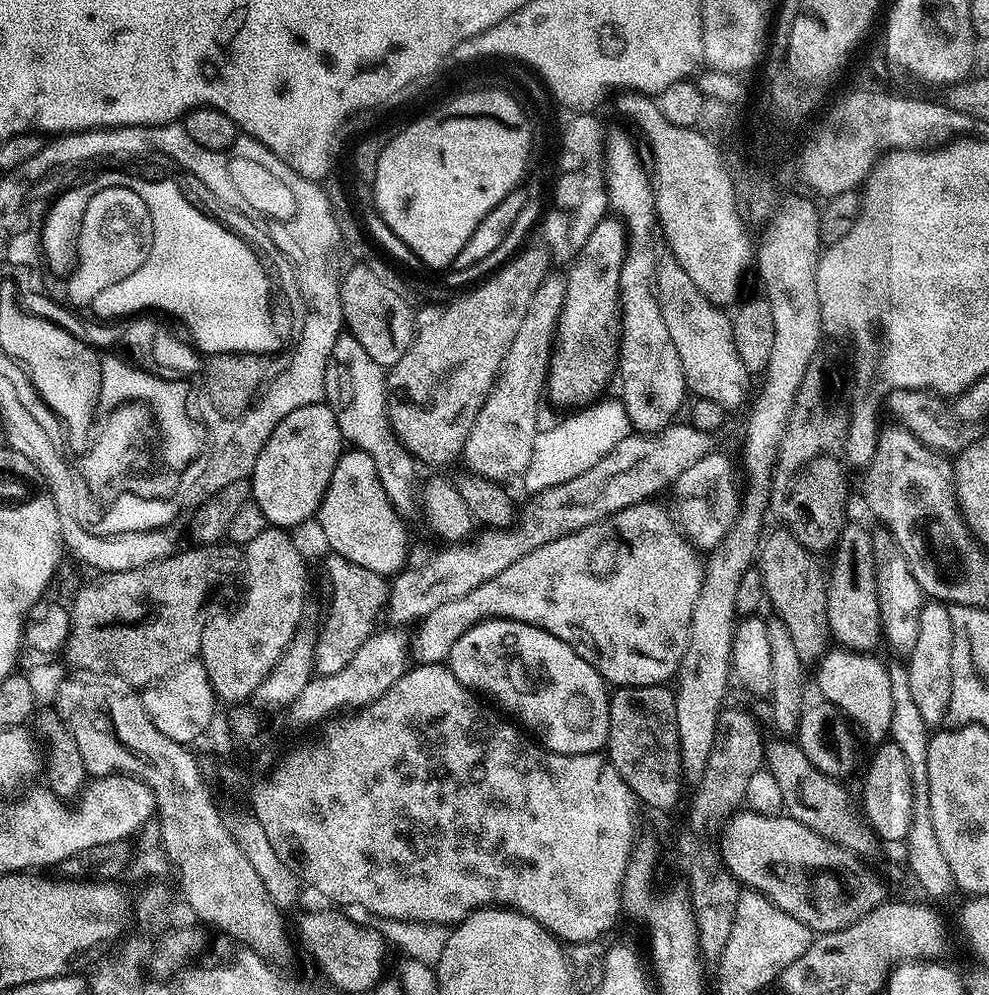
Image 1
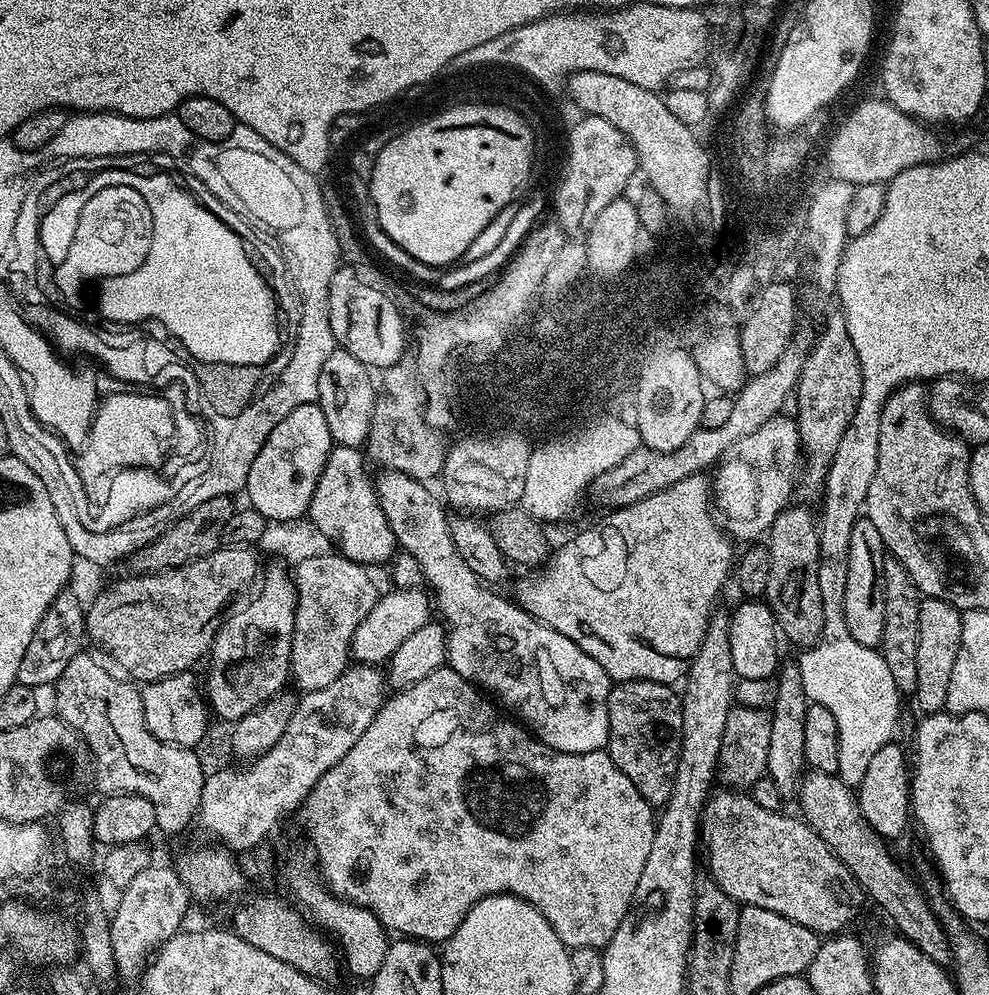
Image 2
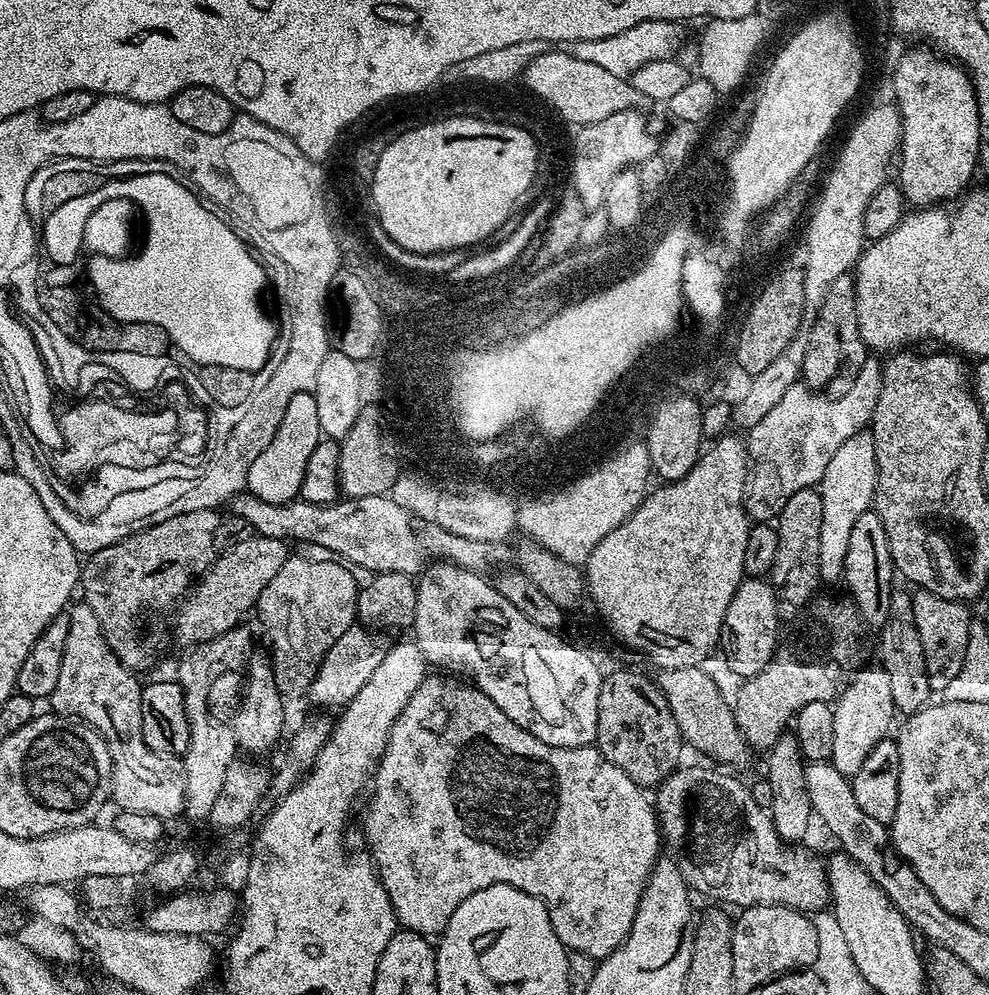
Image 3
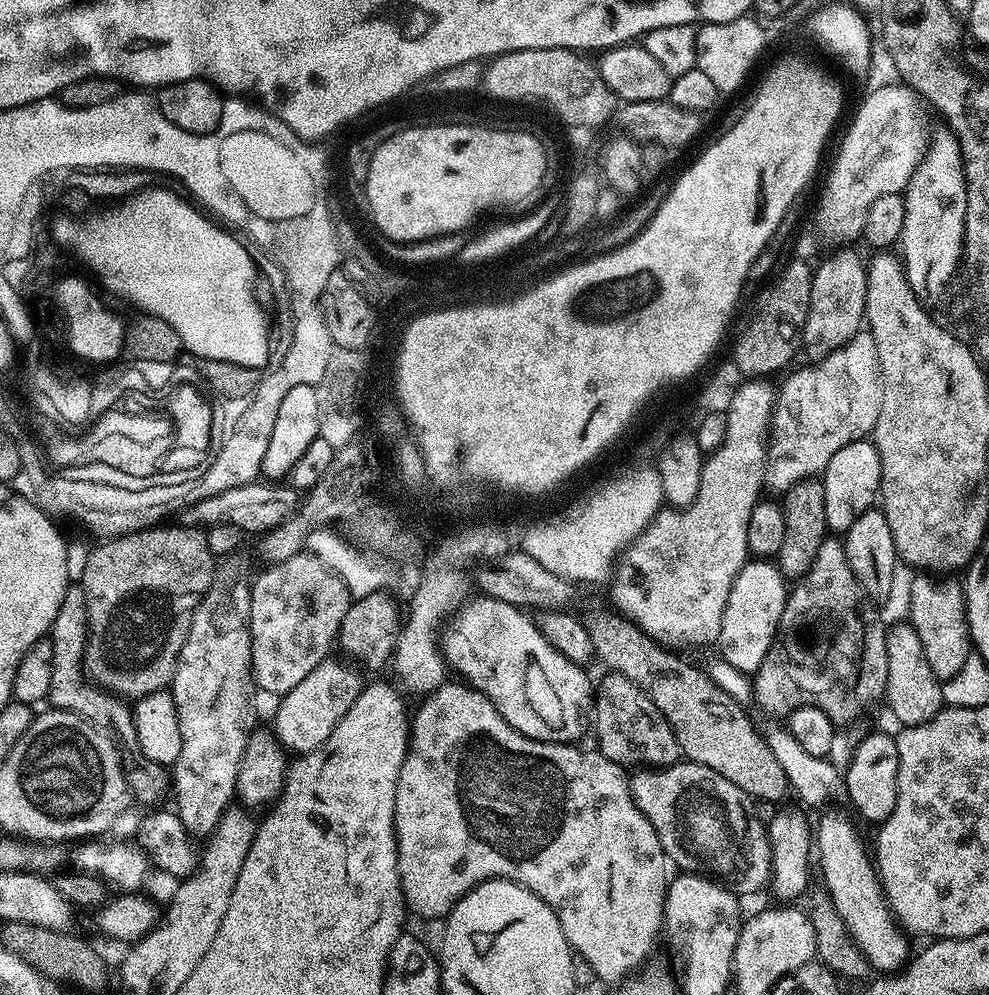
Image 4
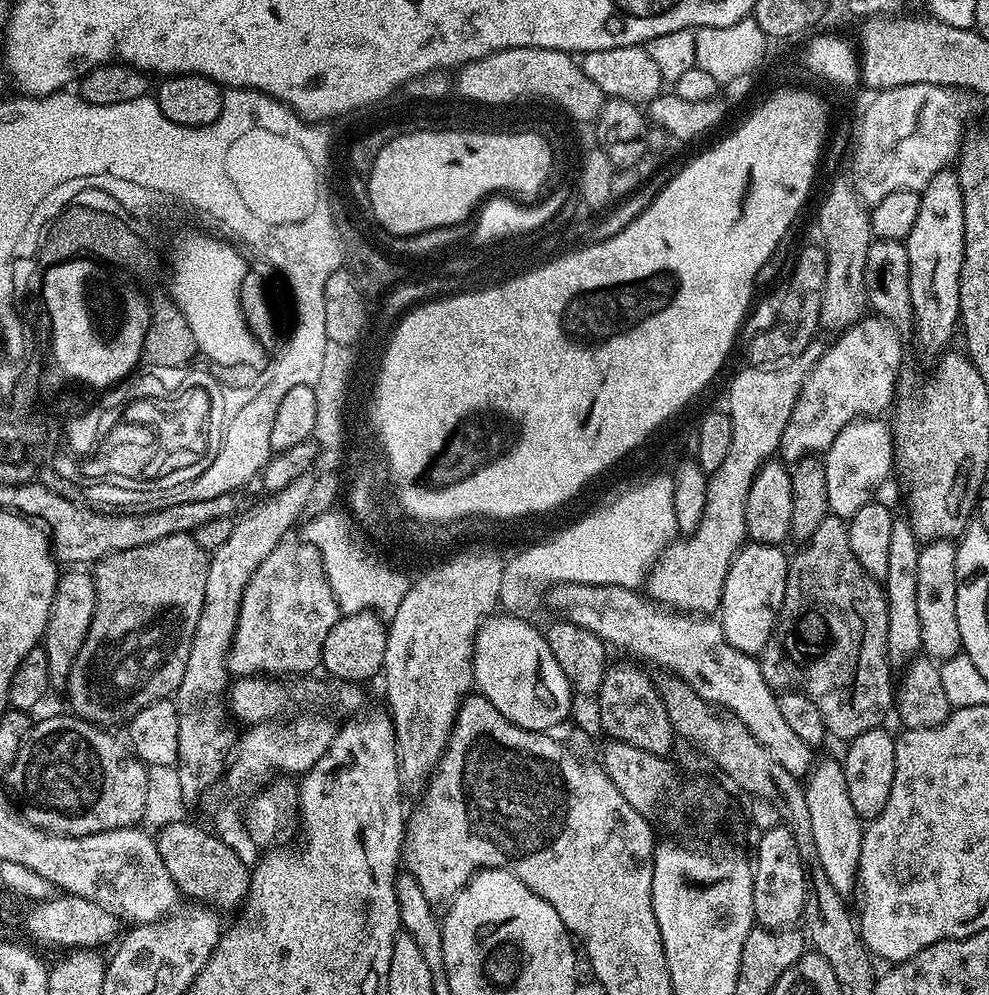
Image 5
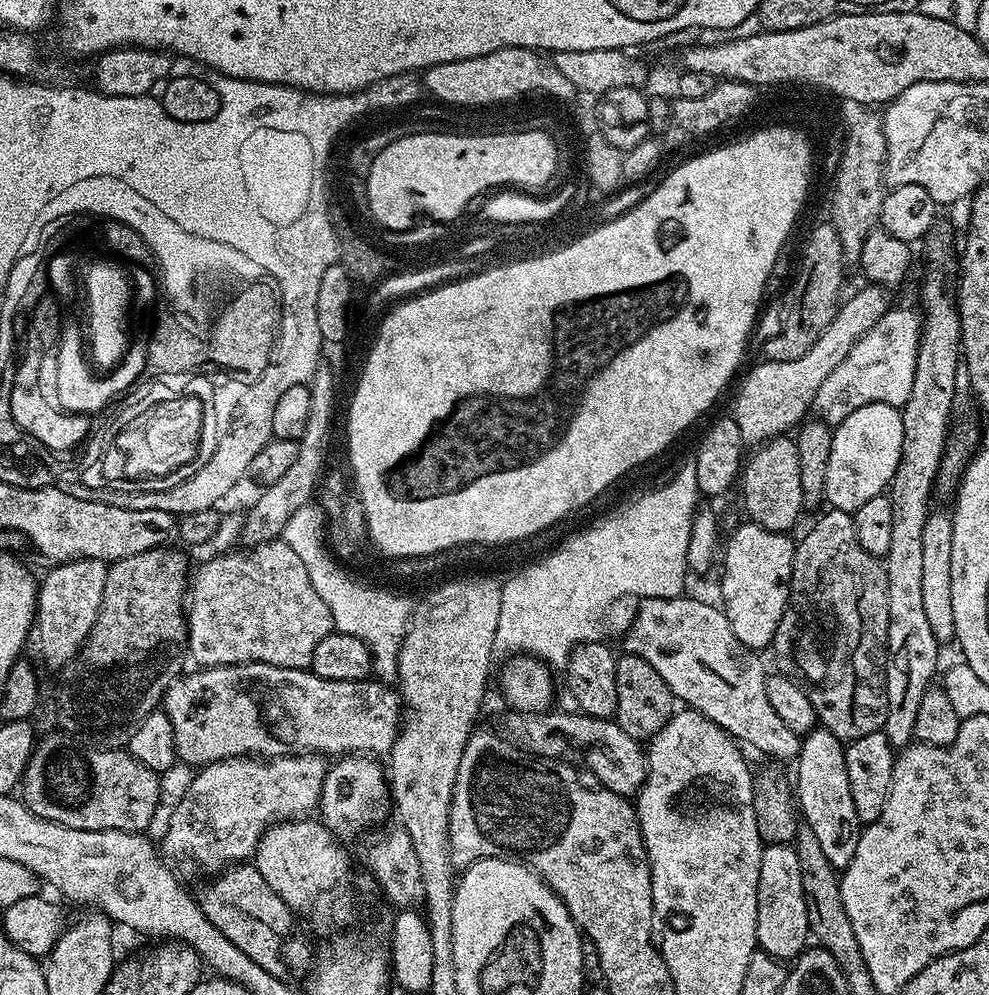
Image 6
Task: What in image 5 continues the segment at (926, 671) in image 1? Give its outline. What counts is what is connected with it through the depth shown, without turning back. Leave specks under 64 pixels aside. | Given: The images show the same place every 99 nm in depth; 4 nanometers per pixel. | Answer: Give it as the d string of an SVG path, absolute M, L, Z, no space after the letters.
M933 538L918 554L918 622L922 626L922 652L936 662L950 660L961 652L956 609L956 544L948 538Z

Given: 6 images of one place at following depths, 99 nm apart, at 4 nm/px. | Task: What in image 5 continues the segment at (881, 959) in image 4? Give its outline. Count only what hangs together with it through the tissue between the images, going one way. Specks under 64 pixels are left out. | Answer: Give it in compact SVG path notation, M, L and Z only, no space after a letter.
M827 758L815 765L807 779L804 793L806 806L810 806L810 823L814 829L814 846L818 846L818 862L826 870L826 878L834 882L834 890L848 898L857 891L856 870L860 867L860 843L865 825L850 802L850 790L846 790L844 766L839 759Z

